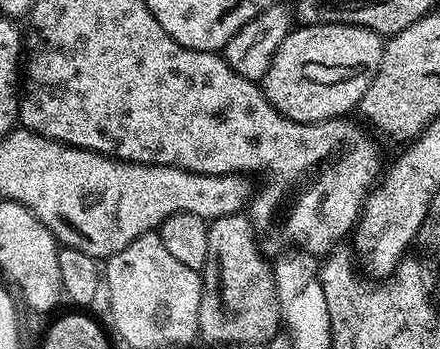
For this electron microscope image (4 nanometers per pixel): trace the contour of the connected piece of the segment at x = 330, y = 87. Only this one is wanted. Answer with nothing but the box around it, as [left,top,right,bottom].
[260,23,383,123]

